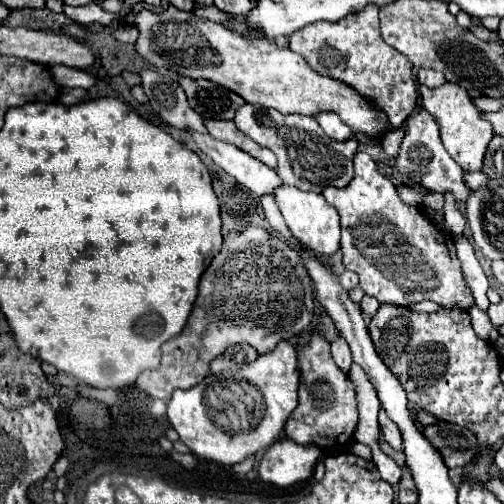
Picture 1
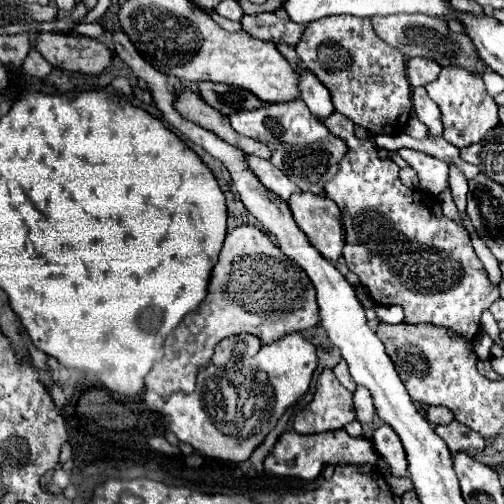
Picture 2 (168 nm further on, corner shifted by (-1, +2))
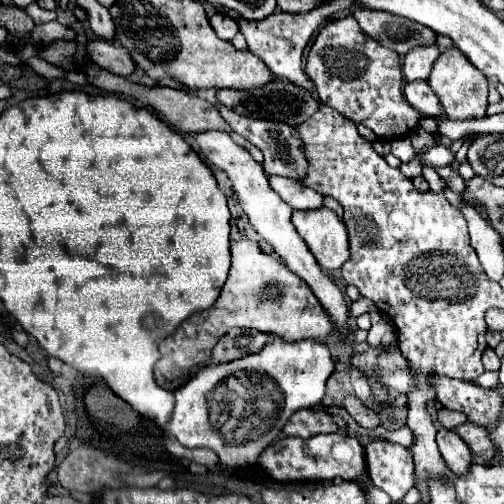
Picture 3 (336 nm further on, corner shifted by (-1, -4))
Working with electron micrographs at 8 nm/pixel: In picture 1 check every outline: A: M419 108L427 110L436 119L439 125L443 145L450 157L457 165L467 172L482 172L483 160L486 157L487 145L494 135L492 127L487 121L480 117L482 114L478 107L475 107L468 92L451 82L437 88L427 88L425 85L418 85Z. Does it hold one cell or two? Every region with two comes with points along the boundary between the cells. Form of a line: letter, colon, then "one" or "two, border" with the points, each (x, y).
A: one

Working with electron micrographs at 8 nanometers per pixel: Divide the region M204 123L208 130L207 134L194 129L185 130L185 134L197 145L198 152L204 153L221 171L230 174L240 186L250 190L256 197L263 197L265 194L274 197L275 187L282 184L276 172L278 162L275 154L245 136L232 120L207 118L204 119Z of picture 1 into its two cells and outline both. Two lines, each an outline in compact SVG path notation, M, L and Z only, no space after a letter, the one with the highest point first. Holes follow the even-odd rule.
M207 118L204 119L204 123L207 127L208 135L213 136L216 140L222 140L222 142L228 142L233 144L233 146L237 146L246 154L250 154L259 162L272 168L272 170L276 170L278 162L275 154L268 148L260 146L248 136L245 136L232 120Z
M186 129L185 134L193 139L199 153L204 153L221 171L230 174L240 186L250 190L256 197L263 197L265 194L274 197L275 187L282 184L276 170L237 146L194 129Z

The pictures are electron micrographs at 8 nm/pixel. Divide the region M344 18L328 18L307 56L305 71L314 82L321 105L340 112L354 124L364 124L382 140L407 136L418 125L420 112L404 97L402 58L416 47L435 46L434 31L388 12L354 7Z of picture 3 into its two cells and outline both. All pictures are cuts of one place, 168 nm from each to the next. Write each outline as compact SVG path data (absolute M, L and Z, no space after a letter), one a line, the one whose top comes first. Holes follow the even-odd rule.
M354 7L351 11L360 29L368 34L368 37L381 46L394 50L402 58L416 47L437 44L434 31L408 18L383 11L366 10L364 7Z
M346 11L344 14L344 18L331 20L330 17L324 22L307 56L305 71L316 86L316 96L319 97L321 105L337 110L356 125L364 124L382 140L392 141L409 135L418 125L421 114L404 97L405 76L402 72L402 57L368 37L368 34L360 29L356 18L353 18L352 11Z

